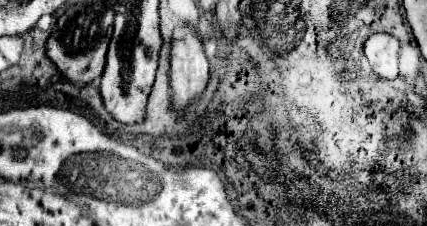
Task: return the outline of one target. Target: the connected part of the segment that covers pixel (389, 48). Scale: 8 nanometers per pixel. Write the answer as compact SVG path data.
M372 33L364 43L364 53L376 75L384 79L398 77L398 47L400 41L392 33Z

